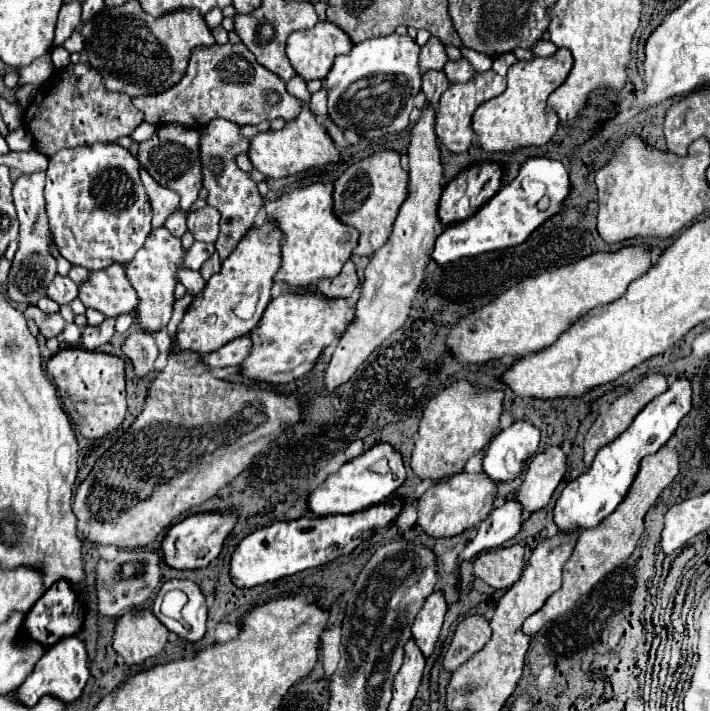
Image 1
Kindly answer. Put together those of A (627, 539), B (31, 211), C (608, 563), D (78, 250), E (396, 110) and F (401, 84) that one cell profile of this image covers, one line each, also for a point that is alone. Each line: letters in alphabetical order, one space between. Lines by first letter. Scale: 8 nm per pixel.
A C
B
D
E F

